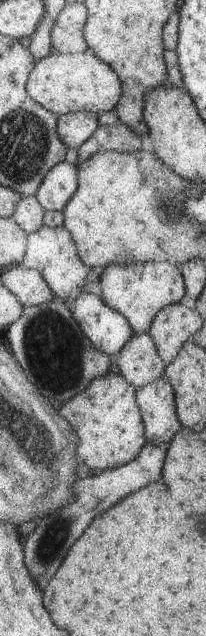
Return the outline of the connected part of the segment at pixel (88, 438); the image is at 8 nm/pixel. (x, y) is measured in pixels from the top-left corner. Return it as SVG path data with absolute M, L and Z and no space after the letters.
M106 373L95 377L80 393L70 398L62 405L59 413L69 421L79 439L77 454L80 461L86 463L90 470L116 468L132 461L147 443L143 426L143 419L135 398L136 388L130 385L120 374Z

